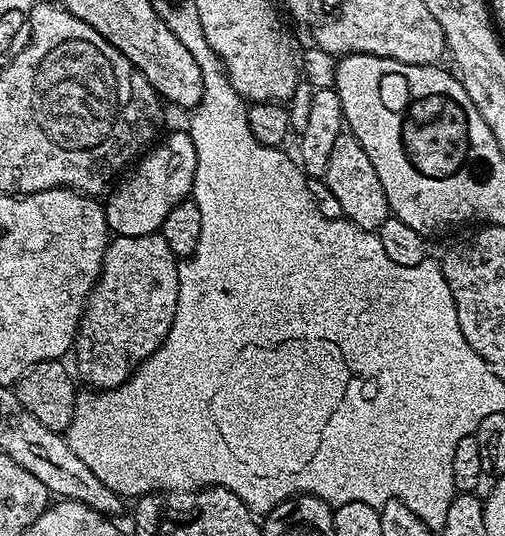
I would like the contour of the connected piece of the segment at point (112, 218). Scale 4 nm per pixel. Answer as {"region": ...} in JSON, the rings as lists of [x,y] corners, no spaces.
{"region":[[[190,132],[171,133],[161,141],[142,154],[141,160],[134,166],[135,174],[105,201],[107,227],[112,234],[136,237],[160,232],[165,215],[169,215],[169,211],[180,201],[186,201],[192,196],[197,153]]]}

